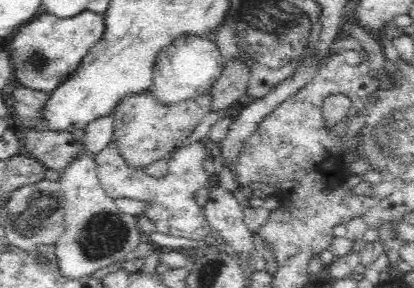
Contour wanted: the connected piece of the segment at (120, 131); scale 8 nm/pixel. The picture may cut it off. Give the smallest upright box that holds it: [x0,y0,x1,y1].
[112,90,212,170]

